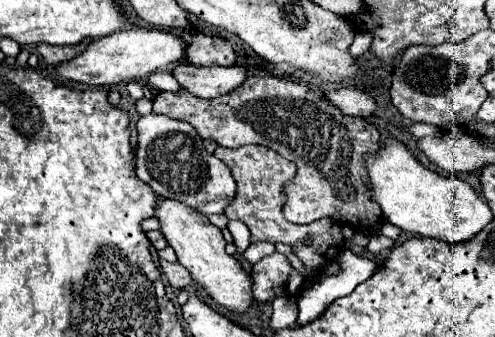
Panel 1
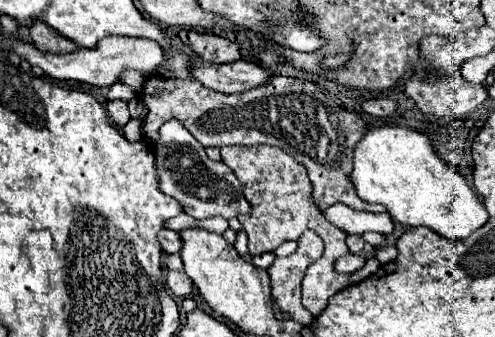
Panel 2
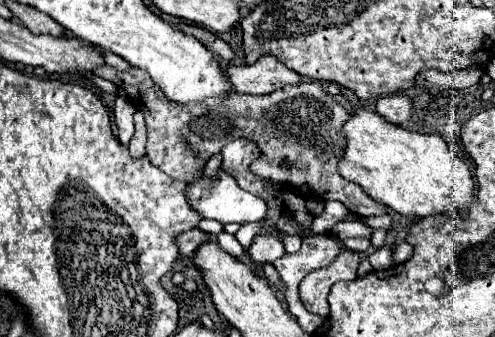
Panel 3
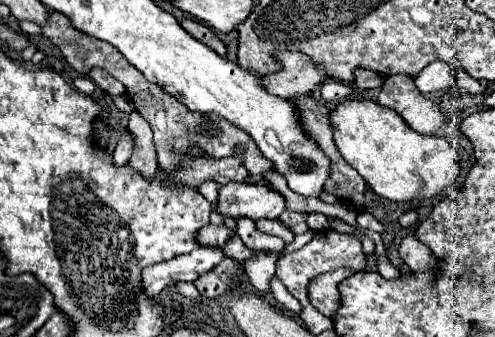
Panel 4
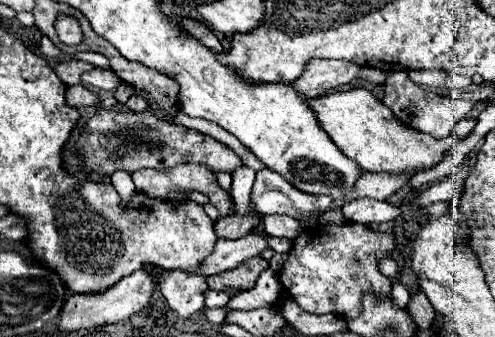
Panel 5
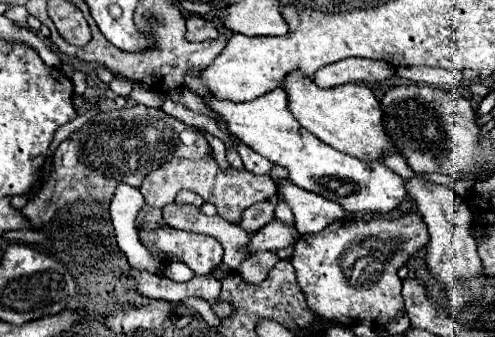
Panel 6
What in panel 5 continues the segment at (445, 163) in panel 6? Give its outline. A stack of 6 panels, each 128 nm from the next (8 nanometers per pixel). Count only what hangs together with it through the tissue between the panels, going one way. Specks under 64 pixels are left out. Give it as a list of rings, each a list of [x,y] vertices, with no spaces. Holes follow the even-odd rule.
[[[398,70],[398,72],[388,72],[388,78],[384,82],[384,100],[382,100],[388,108],[392,108],[392,112],[398,118],[404,118],[406,126],[412,126],[420,132],[426,132],[434,138],[446,138],[452,134],[454,126],[460,122],[460,118],[464,118],[472,108],[474,102],[468,100],[454,100],[448,96],[440,96],[434,94],[430,90],[420,88],[418,84],[414,84],[408,78],[406,70]]]

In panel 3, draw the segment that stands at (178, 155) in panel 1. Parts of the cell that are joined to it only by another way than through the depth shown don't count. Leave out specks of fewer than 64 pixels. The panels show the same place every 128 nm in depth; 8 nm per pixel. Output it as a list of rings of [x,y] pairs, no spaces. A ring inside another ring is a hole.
[[[222,168],[216,172],[214,180],[190,180],[186,186],[186,196],[188,196],[188,204],[192,206],[192,210],[196,210],[200,216],[208,218],[208,220],[218,220],[222,224],[228,222],[238,222],[238,224],[246,224],[246,222],[258,222],[266,216],[266,204],[264,200],[260,200],[258,196],[252,196],[250,192],[242,190],[234,176],[230,176],[228,172],[224,172]]]

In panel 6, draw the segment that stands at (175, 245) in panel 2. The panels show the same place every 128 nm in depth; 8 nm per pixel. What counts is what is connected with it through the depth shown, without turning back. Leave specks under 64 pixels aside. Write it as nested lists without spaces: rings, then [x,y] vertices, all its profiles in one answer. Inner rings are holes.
[[[270,200],[260,202],[260,204],[254,204],[252,208],[244,210],[242,220],[240,220],[240,228],[246,232],[256,232],[262,226],[266,226],[272,218],[274,218],[274,204]]]

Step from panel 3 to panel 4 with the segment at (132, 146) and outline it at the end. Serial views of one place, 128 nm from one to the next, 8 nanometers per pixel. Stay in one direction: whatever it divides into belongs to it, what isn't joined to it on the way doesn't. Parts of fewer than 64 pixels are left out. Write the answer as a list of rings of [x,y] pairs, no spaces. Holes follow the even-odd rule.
[[[132,112],[128,130],[134,134],[134,152],[130,164],[134,170],[152,178],[154,172],[158,170],[158,163],[150,124],[138,112]]]

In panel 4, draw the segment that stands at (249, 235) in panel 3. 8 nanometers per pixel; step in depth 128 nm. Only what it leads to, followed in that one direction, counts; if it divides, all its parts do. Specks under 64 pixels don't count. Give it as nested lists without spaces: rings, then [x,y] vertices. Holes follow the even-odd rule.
[[[258,220],[256,222],[256,230],[258,232],[266,232],[266,234],[276,234],[280,236],[286,244],[290,244],[294,240],[294,234],[280,222],[280,220]]]

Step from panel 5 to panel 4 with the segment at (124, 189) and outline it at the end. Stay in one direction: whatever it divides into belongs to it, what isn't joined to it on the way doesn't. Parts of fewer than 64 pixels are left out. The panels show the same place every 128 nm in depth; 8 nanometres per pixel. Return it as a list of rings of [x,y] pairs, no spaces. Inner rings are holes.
[[[126,130],[126,132],[122,134],[122,138],[120,138],[120,142],[118,142],[116,148],[114,148],[114,164],[116,164],[116,166],[122,166],[122,164],[126,164],[126,162],[130,160],[130,156],[132,156],[132,146],[134,146],[132,134]]]

